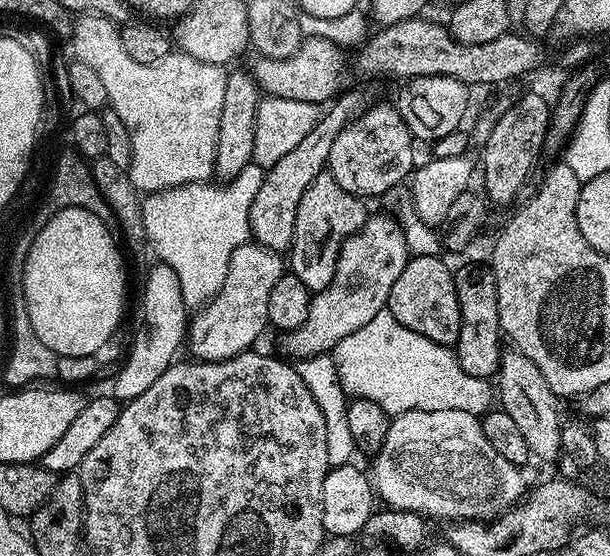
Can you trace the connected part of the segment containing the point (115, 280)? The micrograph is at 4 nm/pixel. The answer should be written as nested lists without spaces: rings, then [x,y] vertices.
[[[66,207],[56,211],[49,217],[49,221],[45,221],[45,225],[39,228],[23,266],[23,292],[25,293],[25,305],[29,309],[29,321],[33,325],[33,333],[37,333],[37,337],[41,337],[41,342],[49,345],[49,349],[53,349],[55,355],[85,357],[86,354],[96,354],[101,345],[116,338],[115,330],[118,329],[119,322],[123,319],[123,302],[127,299],[127,275],[123,272],[123,255],[119,252],[118,245],[115,244],[115,238],[116,236],[103,224],[101,217],[97,217],[89,209],[80,207]]]

